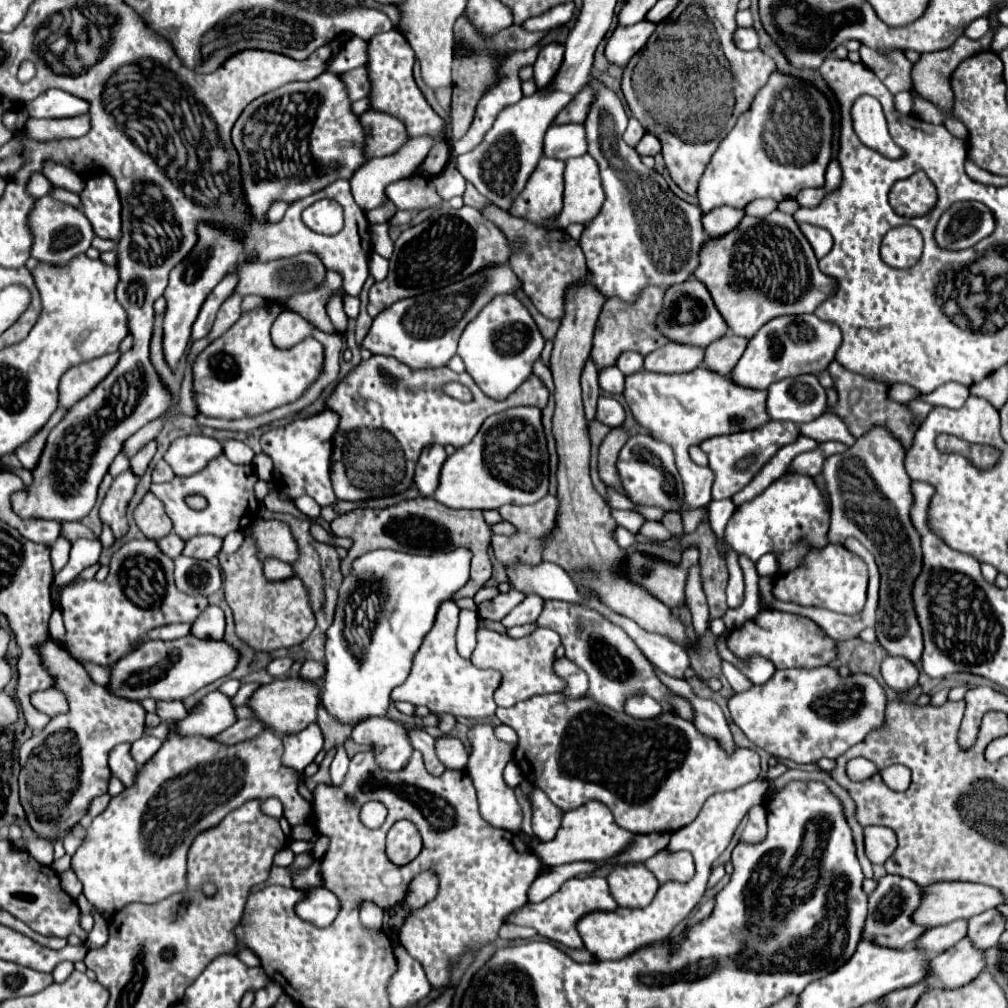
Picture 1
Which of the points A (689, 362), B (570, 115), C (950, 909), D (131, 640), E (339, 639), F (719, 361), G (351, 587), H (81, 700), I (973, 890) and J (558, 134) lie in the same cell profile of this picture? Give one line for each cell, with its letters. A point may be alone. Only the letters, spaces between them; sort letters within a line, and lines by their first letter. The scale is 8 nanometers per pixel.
A
B
C I
D
E G
F
H
J

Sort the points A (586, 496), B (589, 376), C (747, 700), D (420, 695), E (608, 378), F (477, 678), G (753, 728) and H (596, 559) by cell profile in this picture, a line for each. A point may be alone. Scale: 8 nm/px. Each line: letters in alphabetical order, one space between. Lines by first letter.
A H
B
C G
D F
E

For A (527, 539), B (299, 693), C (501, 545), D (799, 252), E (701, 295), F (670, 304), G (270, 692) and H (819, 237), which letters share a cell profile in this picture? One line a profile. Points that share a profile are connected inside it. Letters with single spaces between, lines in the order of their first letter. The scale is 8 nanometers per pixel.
A C
B G
D
E F
H

